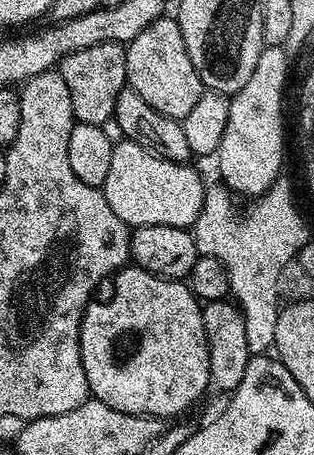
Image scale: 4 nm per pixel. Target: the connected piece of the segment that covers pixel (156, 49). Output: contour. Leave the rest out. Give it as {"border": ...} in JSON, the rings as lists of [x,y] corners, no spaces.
{"border":[[[175,16],[159,17],[142,35],[129,41],[126,55],[127,88],[138,91],[154,111],[162,111],[162,115],[183,122],[186,115],[194,108],[194,103],[204,93],[205,87],[194,63],[190,63],[190,51],[186,51],[186,39],[182,39],[180,22]]]}

